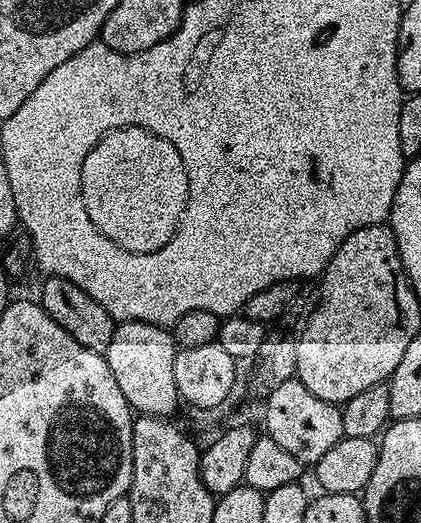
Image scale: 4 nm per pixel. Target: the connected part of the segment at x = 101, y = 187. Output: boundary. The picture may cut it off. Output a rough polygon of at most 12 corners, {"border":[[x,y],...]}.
{"border":[[112,130],[80,168],[94,227],[136,254],[189,195],[174,145]]}

